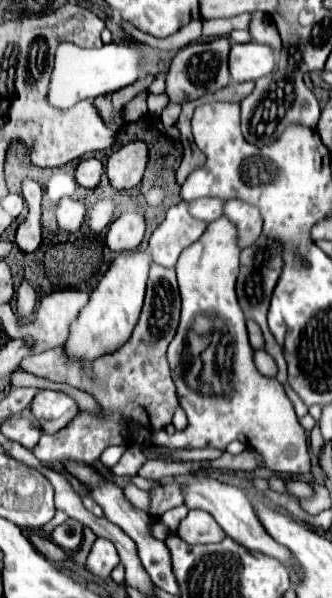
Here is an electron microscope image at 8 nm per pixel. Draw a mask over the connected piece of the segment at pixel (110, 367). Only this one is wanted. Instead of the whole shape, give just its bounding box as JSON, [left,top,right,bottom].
[19,262,181,464]

